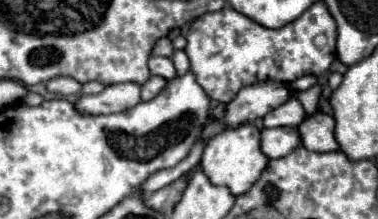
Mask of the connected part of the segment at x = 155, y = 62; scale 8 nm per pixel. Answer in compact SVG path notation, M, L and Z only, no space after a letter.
M151 56L149 70L151 70L151 74L161 76L165 80L171 80L175 76L175 66L173 66L171 58L163 58L163 56Z

